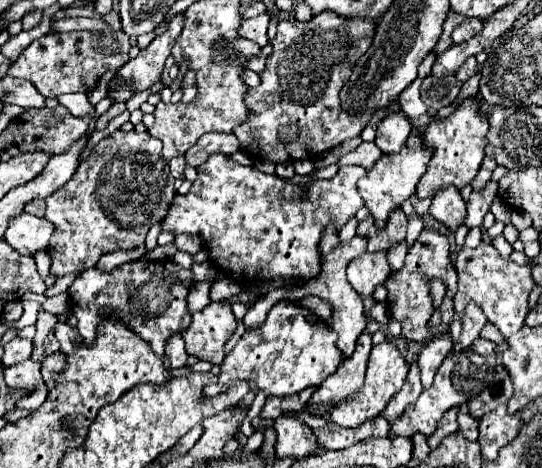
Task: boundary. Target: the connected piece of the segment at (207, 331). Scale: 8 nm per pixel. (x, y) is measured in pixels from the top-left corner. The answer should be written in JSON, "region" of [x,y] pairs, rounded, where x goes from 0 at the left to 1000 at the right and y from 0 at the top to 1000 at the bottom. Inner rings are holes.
{"region":[[[386,650],[371,667],[356,671],[356,688],[341,701],[338,726],[349,761],[367,769],[408,778],[415,765],[411,739],[434,709],[434,679],[423,650]]]}

